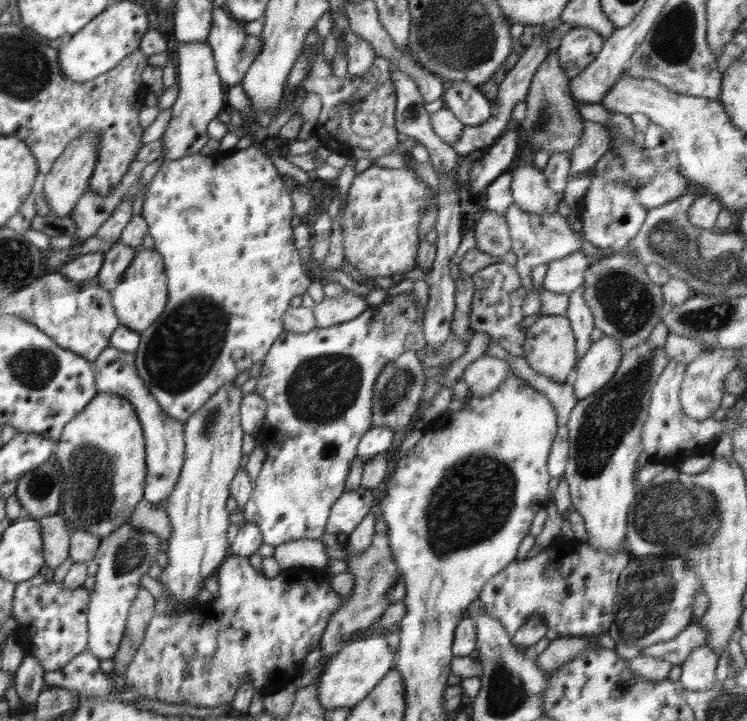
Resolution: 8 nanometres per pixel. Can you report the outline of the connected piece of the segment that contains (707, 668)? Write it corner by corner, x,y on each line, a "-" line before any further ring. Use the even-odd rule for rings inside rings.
706,645
694,648
681,664
680,686
693,691
716,686
718,657
719,654
712,652

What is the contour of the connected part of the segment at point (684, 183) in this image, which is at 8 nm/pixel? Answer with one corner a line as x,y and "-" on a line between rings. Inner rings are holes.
681,169
660,171
646,186
637,187
636,198
650,211
684,195
690,186

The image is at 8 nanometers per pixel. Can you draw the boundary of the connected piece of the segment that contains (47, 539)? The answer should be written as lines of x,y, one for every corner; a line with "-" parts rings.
55,515
40,517
38,522
44,538
45,563
48,570
55,572
69,556
70,531
64,521

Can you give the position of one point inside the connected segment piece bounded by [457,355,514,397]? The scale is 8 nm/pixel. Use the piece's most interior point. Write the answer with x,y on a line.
482,376

